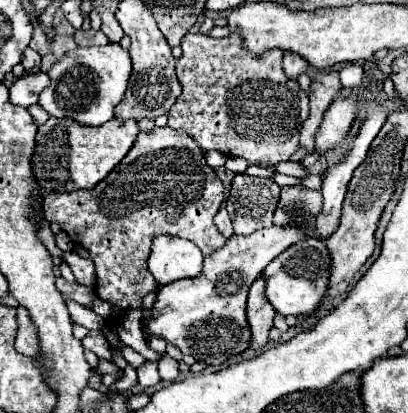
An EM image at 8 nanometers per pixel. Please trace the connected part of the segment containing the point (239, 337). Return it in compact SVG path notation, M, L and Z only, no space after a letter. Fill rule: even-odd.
M270 226L270 228L264 228L264 230L248 234L248 236L228 238L220 250L216 250L214 254L204 258L204 270L198 278L184 278L184 280L176 280L168 286L158 288L156 302L152 308L152 310L156 310L156 318L152 316L152 320L148 322L150 336L162 336L162 338L166 338L166 342L176 344L182 350L182 354L190 354L198 362L206 362L210 366L222 366L232 356L242 354L248 348L250 338L252 338L250 324L246 318L246 294L254 282L254 276L260 276L272 258L276 258L288 246L292 246L304 238L306 238L306 234L292 226L288 226L288 228Z

